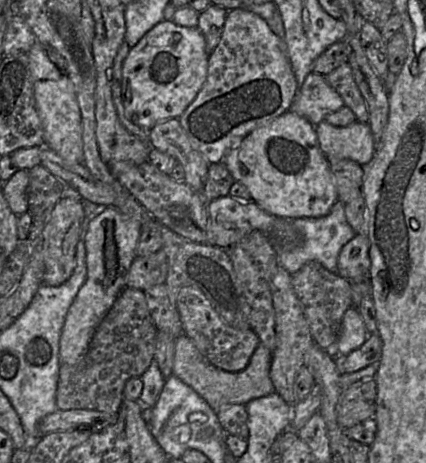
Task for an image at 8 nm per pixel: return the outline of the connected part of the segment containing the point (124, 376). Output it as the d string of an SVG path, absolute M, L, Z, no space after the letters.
M126 286L98 325L84 357L74 365L61 365L57 408L118 413L126 381L133 376L141 377L154 358L156 334L144 291Z

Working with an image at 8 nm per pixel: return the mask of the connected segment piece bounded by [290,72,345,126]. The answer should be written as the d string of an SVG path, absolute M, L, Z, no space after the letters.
M311 72L298 89L290 110L316 126L324 121L328 114L338 111L344 105L341 96L325 77Z

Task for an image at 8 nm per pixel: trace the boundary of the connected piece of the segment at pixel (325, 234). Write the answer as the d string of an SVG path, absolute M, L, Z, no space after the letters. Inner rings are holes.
M338 200L332 206L329 214L323 217L278 219L271 234L276 241L279 265L291 274L310 261L317 261L330 272L337 273L341 249L357 235L347 222L345 204Z

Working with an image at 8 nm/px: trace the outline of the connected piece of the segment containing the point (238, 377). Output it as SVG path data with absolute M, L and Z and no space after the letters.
M183 333L175 340L172 374L193 388L215 413L226 404L246 405L249 401L275 392L270 378L273 353L263 344L254 351L246 368L239 372L228 372L212 365L197 349L194 342Z

